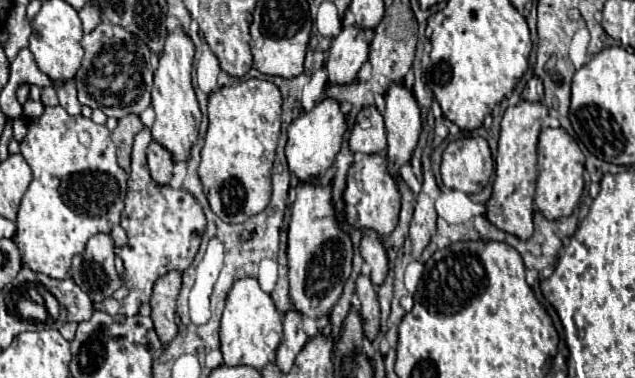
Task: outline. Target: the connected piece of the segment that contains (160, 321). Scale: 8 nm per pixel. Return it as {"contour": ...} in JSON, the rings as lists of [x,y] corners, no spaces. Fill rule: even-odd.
{"contour":[[[171,270],[165,276],[161,276],[153,288],[151,320],[155,324],[157,336],[161,338],[163,346],[167,346],[177,334],[175,304],[177,304],[179,290],[181,290],[181,272],[179,270]]]}

